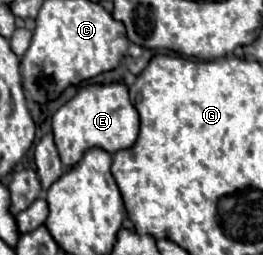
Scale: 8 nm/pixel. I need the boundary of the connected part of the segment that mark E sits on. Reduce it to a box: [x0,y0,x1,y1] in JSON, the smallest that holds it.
[53,82,139,166]

